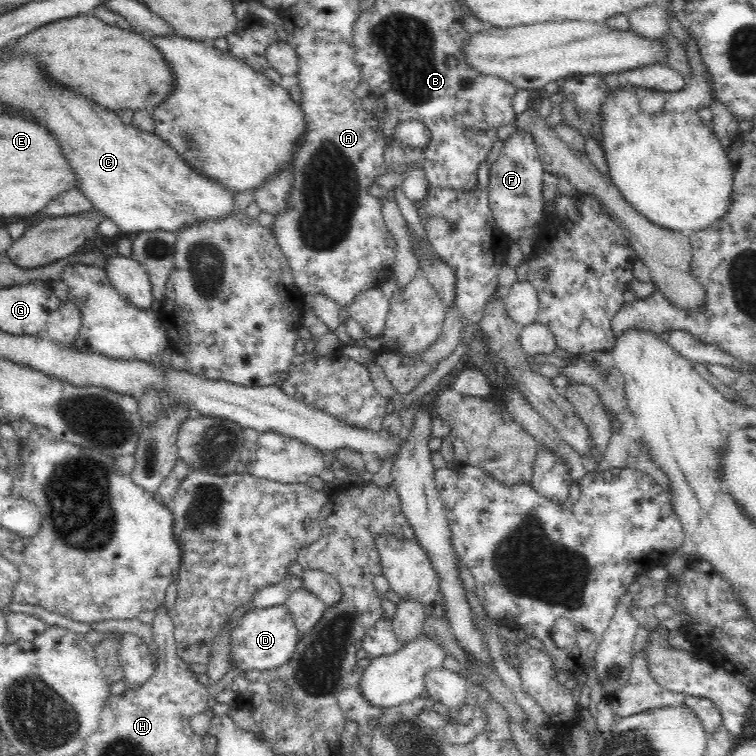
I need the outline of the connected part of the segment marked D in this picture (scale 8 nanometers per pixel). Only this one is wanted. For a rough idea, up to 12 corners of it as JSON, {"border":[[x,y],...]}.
{"border":[[284,605],[248,611],[231,632],[241,673],[279,668],[302,636]]}

